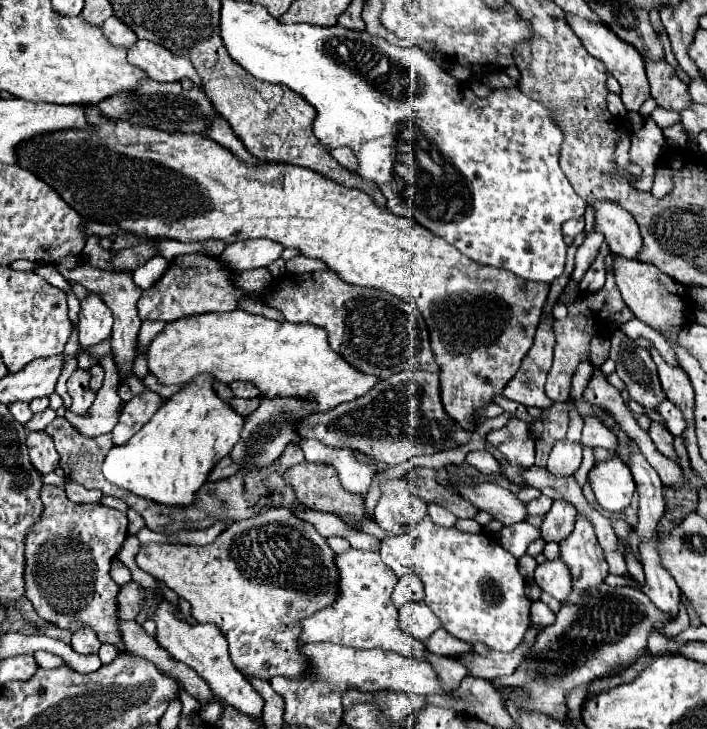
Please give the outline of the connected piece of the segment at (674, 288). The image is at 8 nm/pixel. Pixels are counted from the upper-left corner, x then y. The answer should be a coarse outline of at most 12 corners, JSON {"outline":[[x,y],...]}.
{"outline":[[613,258],[625,306],[655,330],[687,326],[683,284]]}

